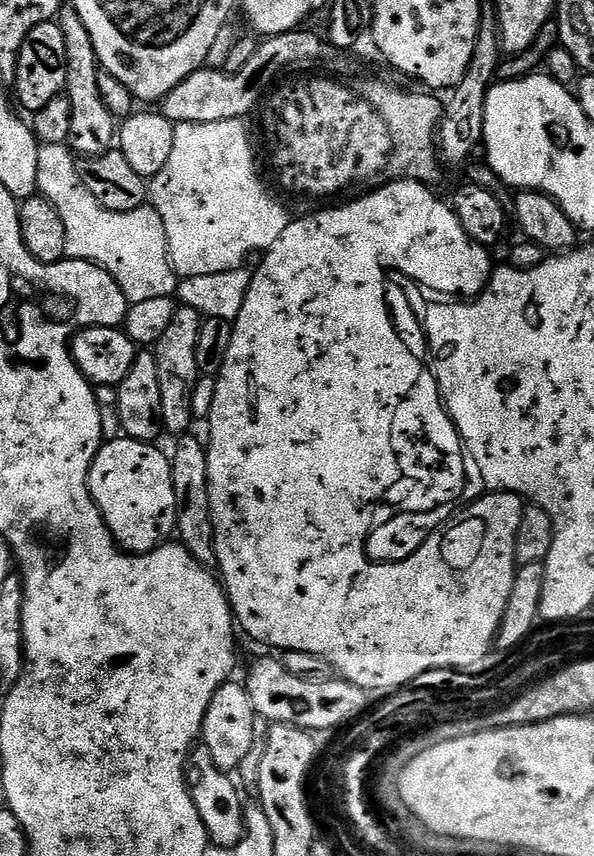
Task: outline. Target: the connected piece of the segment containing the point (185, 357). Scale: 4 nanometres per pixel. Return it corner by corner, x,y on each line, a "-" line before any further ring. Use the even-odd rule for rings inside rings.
177,307
176,313
170,318
170,326
162,333
162,338
154,346
156,354
156,365
158,366
158,390
162,390
162,406
160,407
160,419
165,433
176,432
175,434
184,434
189,431
188,428
194,424
192,415
192,391
197,380
200,379
198,362
194,358
194,346
198,346
198,330
202,316
192,308

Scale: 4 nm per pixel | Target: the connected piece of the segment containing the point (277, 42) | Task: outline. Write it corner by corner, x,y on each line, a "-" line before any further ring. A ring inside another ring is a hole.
304,31
283,32
261,39
254,50
254,58
250,58
250,62
246,62
246,66
242,66
242,70
237,72
203,67
199,72
190,74
164,97
162,114
175,125
226,122
247,117
247,112
265,99
266,93
273,87
271,84
275,76
282,75
287,68
292,68
295,64
320,60
330,52
329,45
321,37
320,41
314,33

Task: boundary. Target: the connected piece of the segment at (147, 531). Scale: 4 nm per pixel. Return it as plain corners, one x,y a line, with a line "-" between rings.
109,439
101,443
88,471
88,493
98,506
104,527
125,552
135,554
159,548
176,530
172,462
156,447
143,440

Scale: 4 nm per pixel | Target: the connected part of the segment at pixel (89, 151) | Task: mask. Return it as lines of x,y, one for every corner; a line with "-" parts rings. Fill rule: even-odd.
65,6
60,9
58,23
62,38
66,40
66,95
70,102
70,134
68,144
73,153
81,157
101,156
113,147
118,136
118,120
106,110
102,98
98,95
98,74
102,71
90,38
86,22
77,14
75,7

